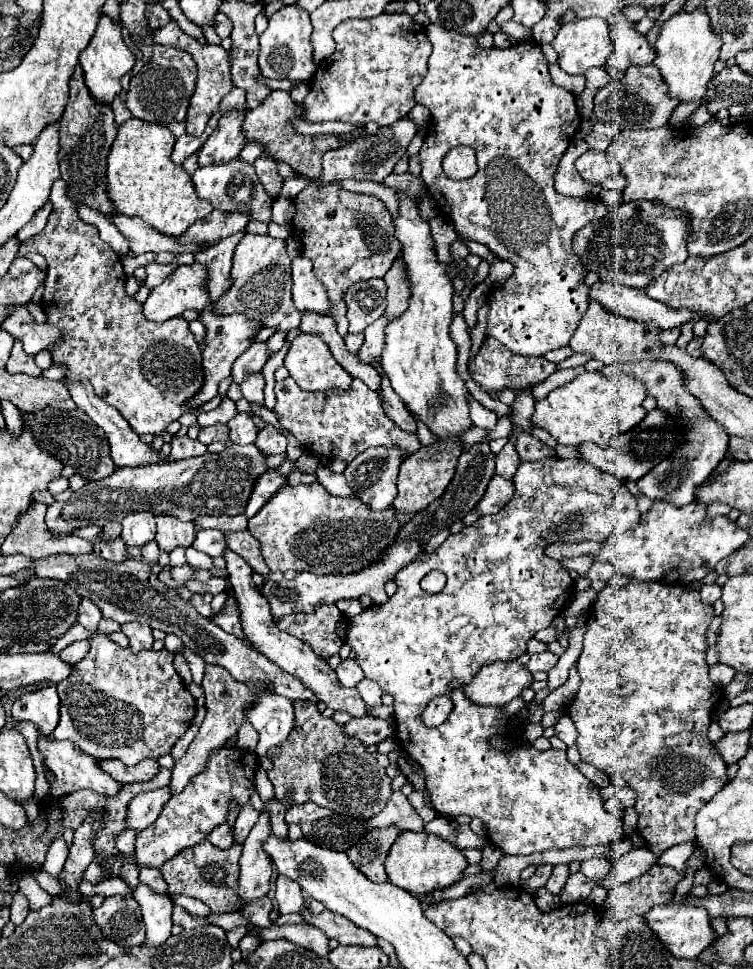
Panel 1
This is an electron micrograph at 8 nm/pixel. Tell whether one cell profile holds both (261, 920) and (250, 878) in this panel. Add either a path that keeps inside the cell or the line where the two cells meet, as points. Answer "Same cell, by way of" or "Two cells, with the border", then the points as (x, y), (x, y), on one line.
Two cells, with the border (242, 908), (246, 907), (251, 901), (259, 900), (261, 897), (267, 896)

